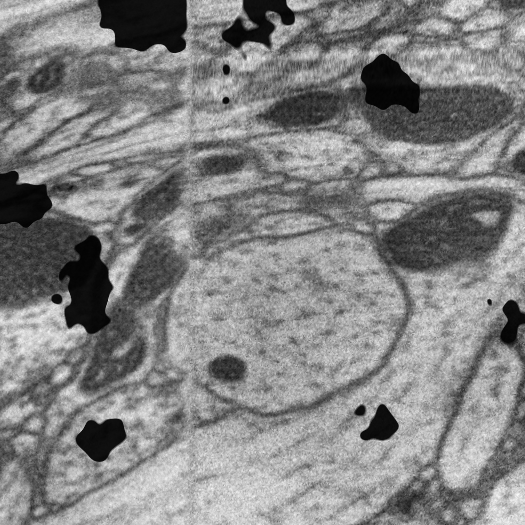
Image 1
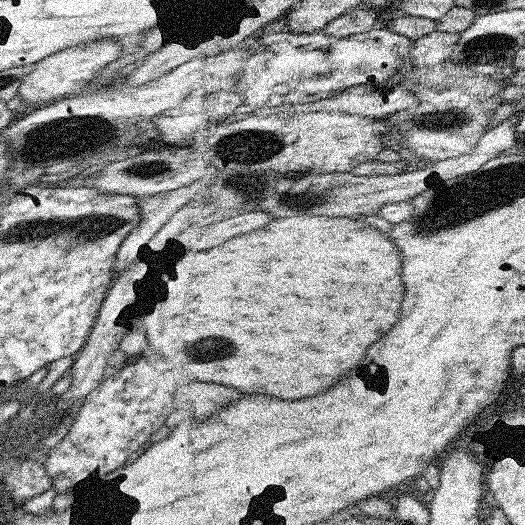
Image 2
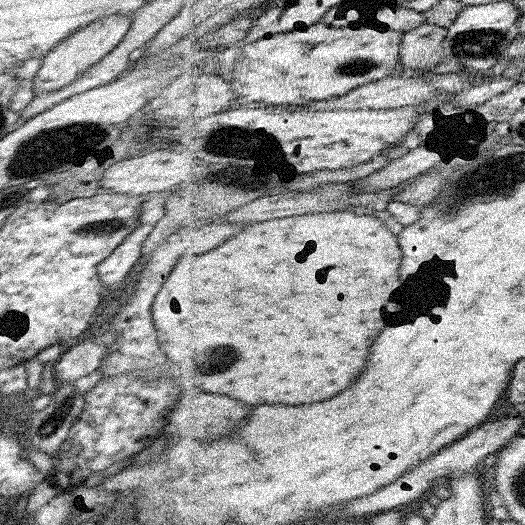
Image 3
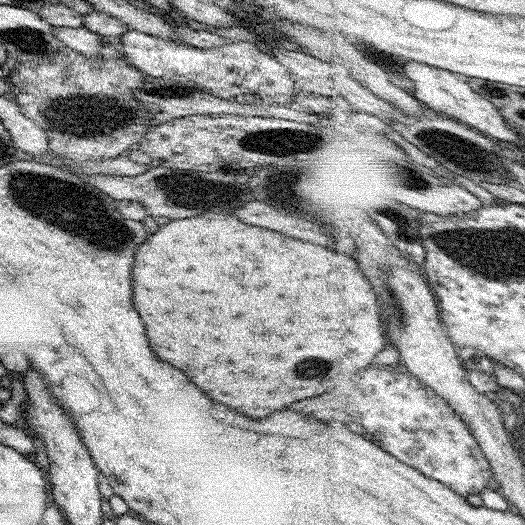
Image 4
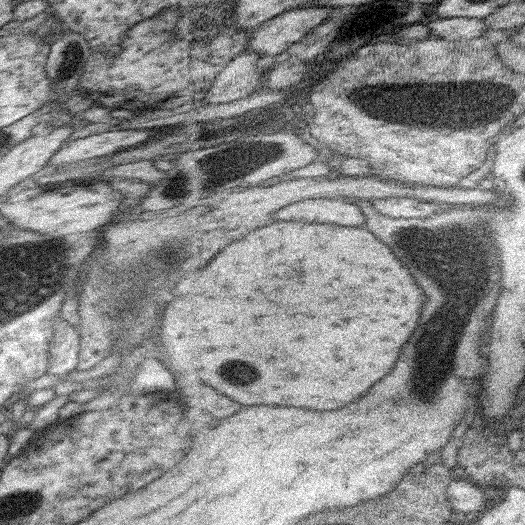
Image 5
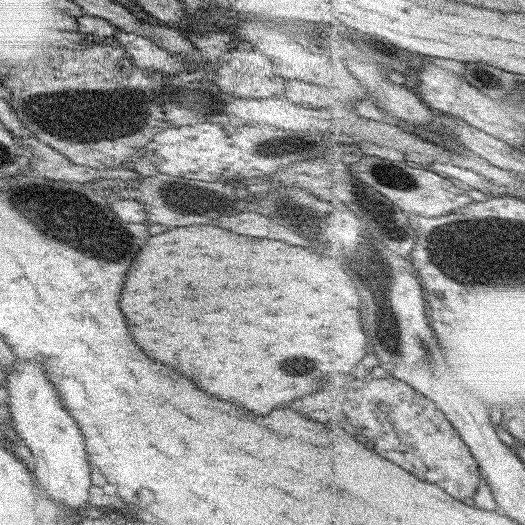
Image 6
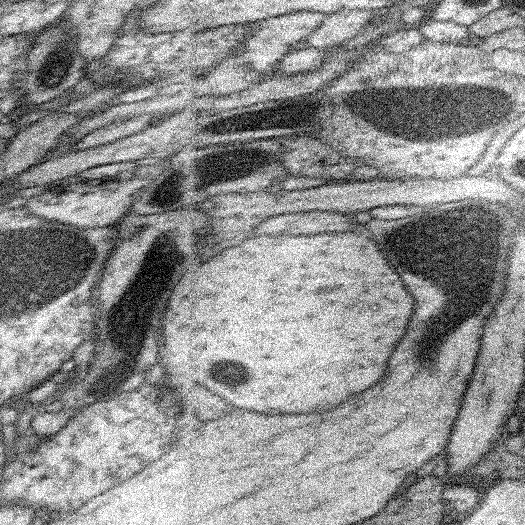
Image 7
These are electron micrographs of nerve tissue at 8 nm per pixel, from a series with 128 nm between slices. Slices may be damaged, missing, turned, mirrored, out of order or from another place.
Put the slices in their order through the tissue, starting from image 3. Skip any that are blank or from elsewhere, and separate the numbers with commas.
3, 2, 4, 6, 1, 7, 5

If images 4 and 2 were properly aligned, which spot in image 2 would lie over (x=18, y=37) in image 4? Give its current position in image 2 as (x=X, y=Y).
(x=506, y=45)

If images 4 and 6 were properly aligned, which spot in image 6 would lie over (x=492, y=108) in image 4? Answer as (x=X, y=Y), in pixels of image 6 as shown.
(x=494, y=99)

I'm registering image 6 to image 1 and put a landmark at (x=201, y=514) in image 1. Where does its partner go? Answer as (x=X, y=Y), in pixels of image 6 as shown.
(x=323, y=514)

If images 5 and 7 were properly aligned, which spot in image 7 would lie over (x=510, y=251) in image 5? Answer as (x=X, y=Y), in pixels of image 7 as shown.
(x=506, y=252)

